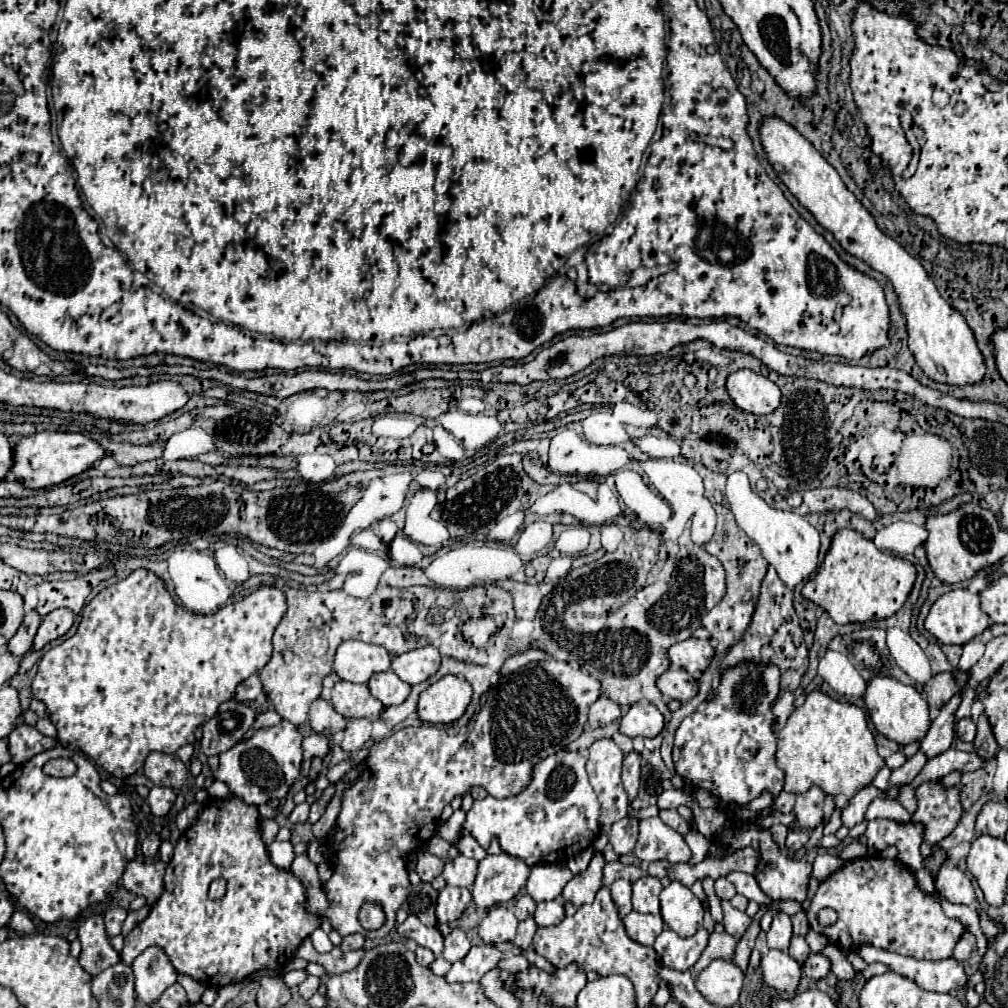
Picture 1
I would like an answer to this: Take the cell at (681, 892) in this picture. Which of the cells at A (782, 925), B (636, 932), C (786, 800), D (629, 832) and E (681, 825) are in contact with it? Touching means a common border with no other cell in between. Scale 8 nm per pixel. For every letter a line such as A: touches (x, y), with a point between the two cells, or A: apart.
A: apart
B: touches (662, 920)
C: apart
D: apart
E: apart

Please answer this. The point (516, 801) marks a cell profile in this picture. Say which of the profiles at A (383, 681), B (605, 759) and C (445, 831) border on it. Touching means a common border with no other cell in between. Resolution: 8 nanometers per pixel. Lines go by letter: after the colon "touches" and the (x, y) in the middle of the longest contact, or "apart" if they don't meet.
A: apart
B: touches (593, 790)
C: touches (465, 820)

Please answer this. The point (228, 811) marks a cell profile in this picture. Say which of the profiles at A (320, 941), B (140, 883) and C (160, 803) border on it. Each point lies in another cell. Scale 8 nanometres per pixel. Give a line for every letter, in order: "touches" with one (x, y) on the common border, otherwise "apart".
A: touches (313, 930)
B: touches (163, 886)
C: apart

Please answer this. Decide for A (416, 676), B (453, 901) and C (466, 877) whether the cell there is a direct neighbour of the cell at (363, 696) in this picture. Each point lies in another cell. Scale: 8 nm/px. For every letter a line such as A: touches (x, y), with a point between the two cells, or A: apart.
A: apart
B: apart
C: apart

